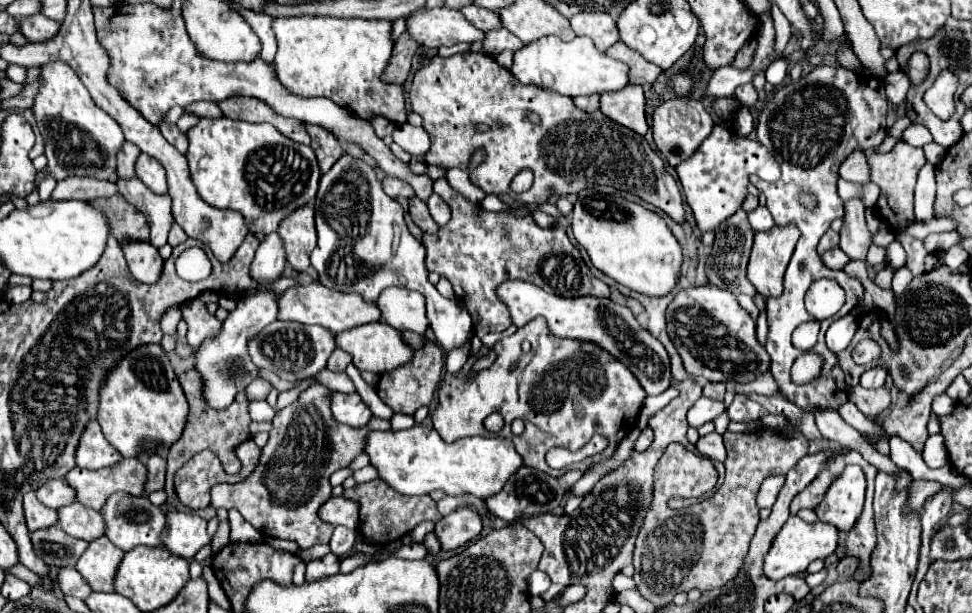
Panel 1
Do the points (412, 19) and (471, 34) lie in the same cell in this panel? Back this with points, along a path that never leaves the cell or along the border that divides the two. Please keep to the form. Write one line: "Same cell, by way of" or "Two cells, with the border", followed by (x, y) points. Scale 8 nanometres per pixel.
Same cell, by way of (442, 23)

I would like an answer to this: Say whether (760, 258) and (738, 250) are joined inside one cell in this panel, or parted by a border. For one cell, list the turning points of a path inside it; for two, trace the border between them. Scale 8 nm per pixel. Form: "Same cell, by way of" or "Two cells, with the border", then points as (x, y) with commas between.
Two cells, with the border (754, 232), (754, 243), (750, 252), (747, 277), (753, 284), (753, 287), (757, 289), (758, 294)

